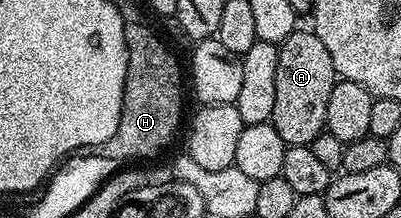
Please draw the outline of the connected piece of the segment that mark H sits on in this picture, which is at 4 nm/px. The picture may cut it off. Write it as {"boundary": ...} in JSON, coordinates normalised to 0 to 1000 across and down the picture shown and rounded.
{"boundary":[[[399,179],[397,211],[317,211],[312,472],[297,578],[237,697],[262,734],[372,734],[431,642],[451,569],[451,312],[424,206]]]}

